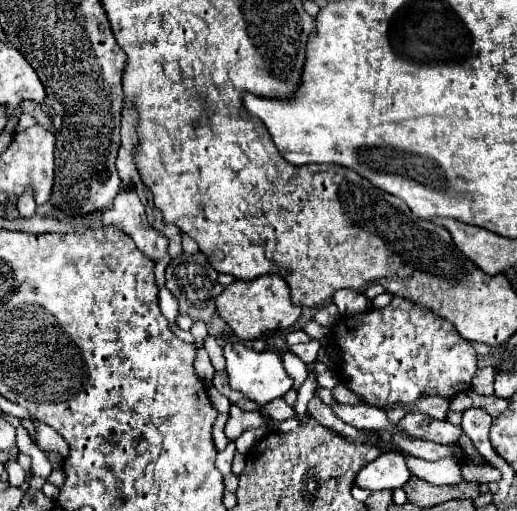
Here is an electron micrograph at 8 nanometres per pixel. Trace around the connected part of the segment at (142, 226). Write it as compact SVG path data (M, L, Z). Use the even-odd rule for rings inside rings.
M121 190L113 204L103 212L105 226L117 226L133 238L137 248L153 262L157 262L167 252L167 238L151 228L145 218L145 206L133 190Z

